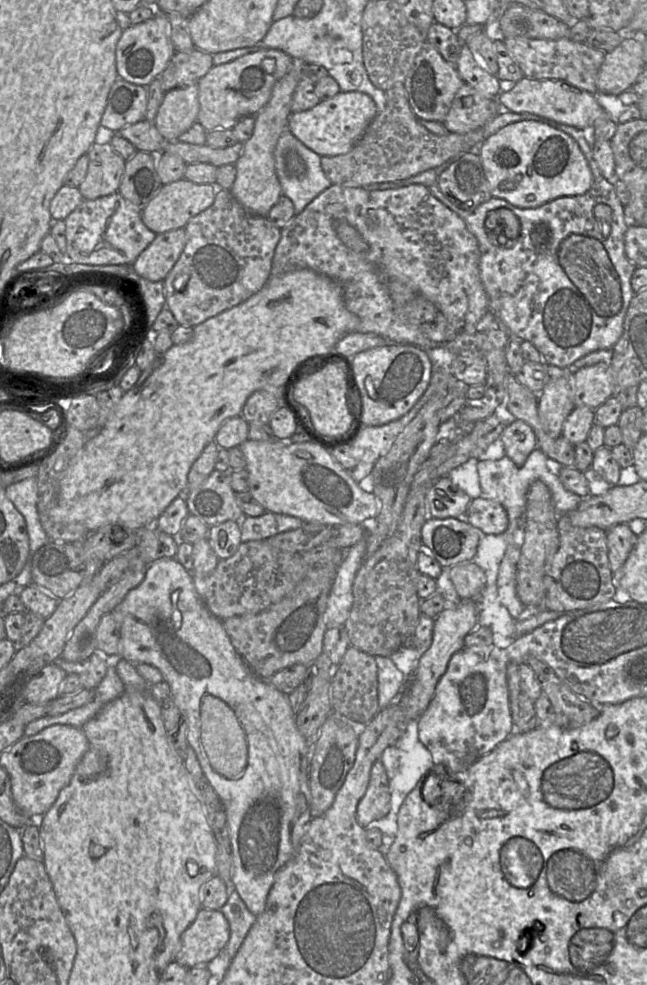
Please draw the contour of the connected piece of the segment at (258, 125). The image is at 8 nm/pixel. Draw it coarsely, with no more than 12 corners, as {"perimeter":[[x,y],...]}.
{"perimeter":[[302,60],[273,86],[234,163],[230,189],[267,217],[282,195],[274,150],[288,128]]}

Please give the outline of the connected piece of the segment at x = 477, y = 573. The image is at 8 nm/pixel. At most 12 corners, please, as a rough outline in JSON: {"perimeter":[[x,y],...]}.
{"perimeter":[[474,561],[453,565],[450,579],[462,600],[477,599],[487,582]]}

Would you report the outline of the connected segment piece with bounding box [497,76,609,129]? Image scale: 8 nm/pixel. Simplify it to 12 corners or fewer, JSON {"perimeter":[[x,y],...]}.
{"perimeter":[[524,76],[499,94],[502,110],[579,129],[609,118],[595,95]]}

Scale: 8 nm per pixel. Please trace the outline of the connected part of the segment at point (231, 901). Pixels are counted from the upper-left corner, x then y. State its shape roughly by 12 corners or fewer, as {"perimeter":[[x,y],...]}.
{"perimeter":[[236,890],[220,908],[230,927],[233,959],[256,920]]}

